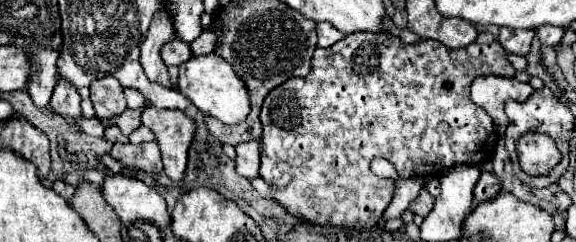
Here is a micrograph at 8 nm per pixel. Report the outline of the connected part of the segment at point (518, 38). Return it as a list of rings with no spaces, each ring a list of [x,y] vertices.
[[[509,27],[499,29],[499,43],[503,45],[503,49],[517,55],[527,55],[533,37],[535,37],[533,29],[509,29]]]

